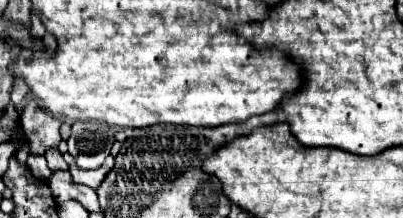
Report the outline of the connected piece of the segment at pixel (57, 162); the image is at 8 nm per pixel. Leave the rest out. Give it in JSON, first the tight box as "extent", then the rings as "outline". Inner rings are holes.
{"extent":[45,148,67,170],"outline":[[[49,148],[45,152],[45,158],[47,158],[47,164],[51,170],[67,170],[67,162],[63,160],[63,154],[57,148]]]}

